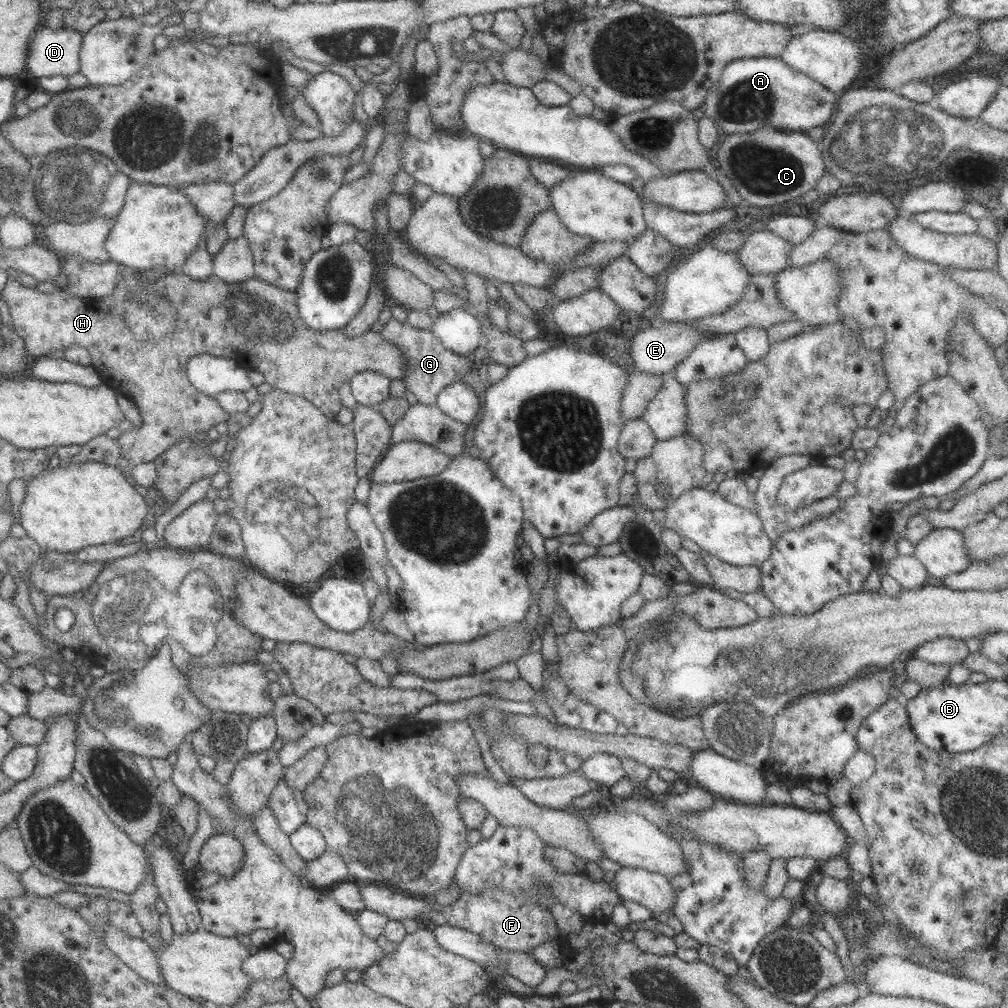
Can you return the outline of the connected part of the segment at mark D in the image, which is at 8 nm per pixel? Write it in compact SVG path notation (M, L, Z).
M42 25L30 38L26 68L34 77L71 76L79 73L79 49L83 32L69 29L67 26L59 30L51 30Z

